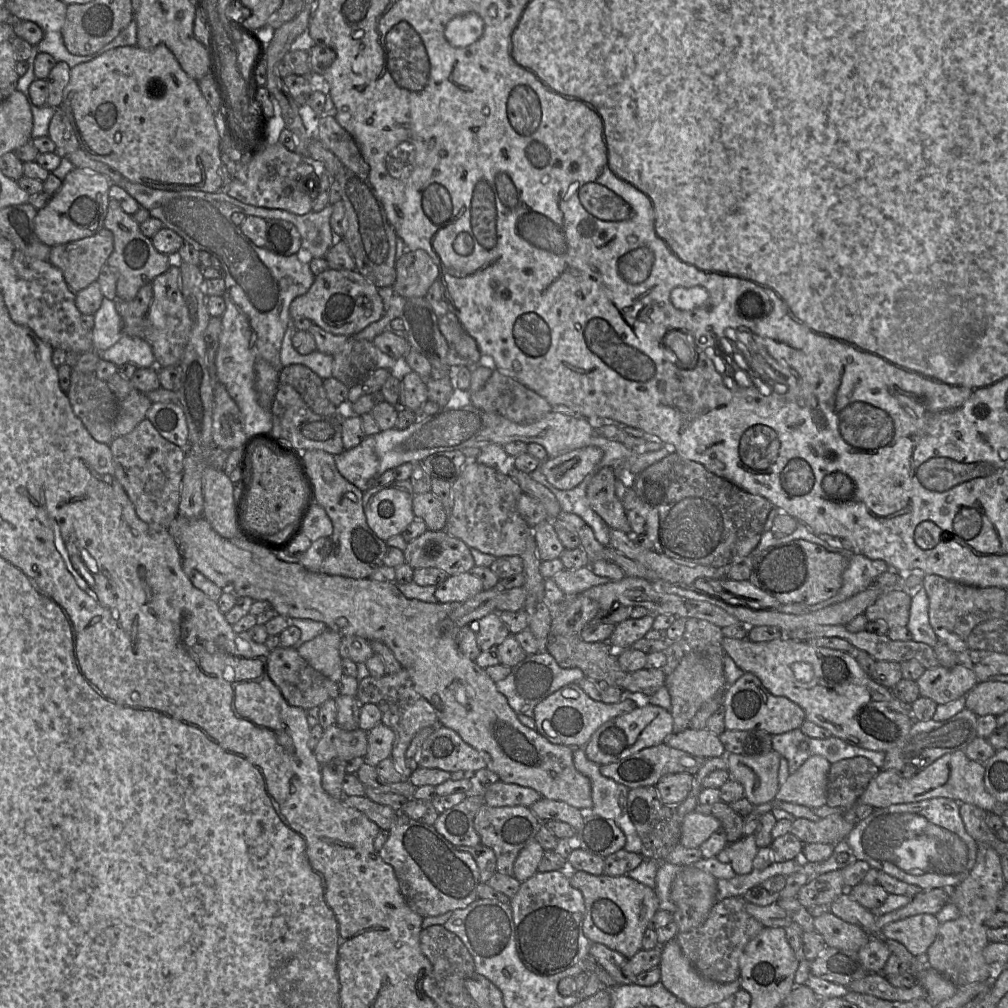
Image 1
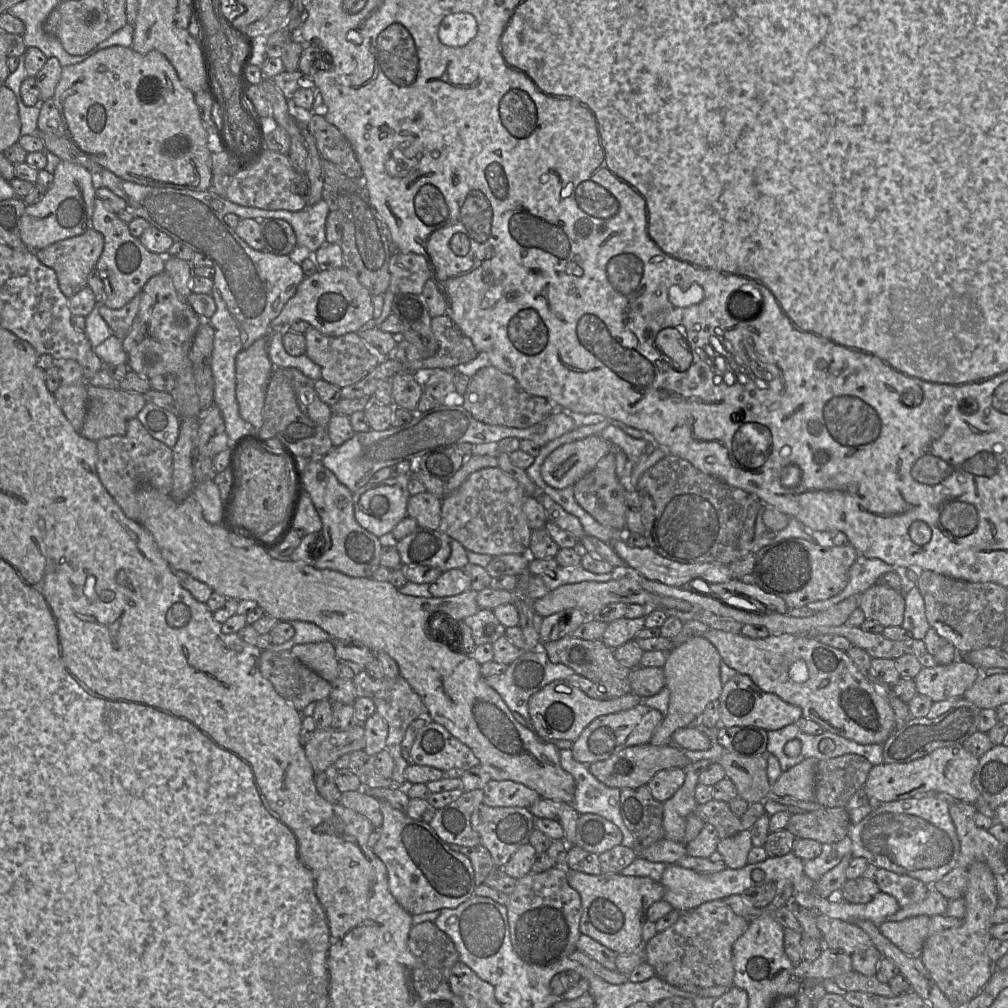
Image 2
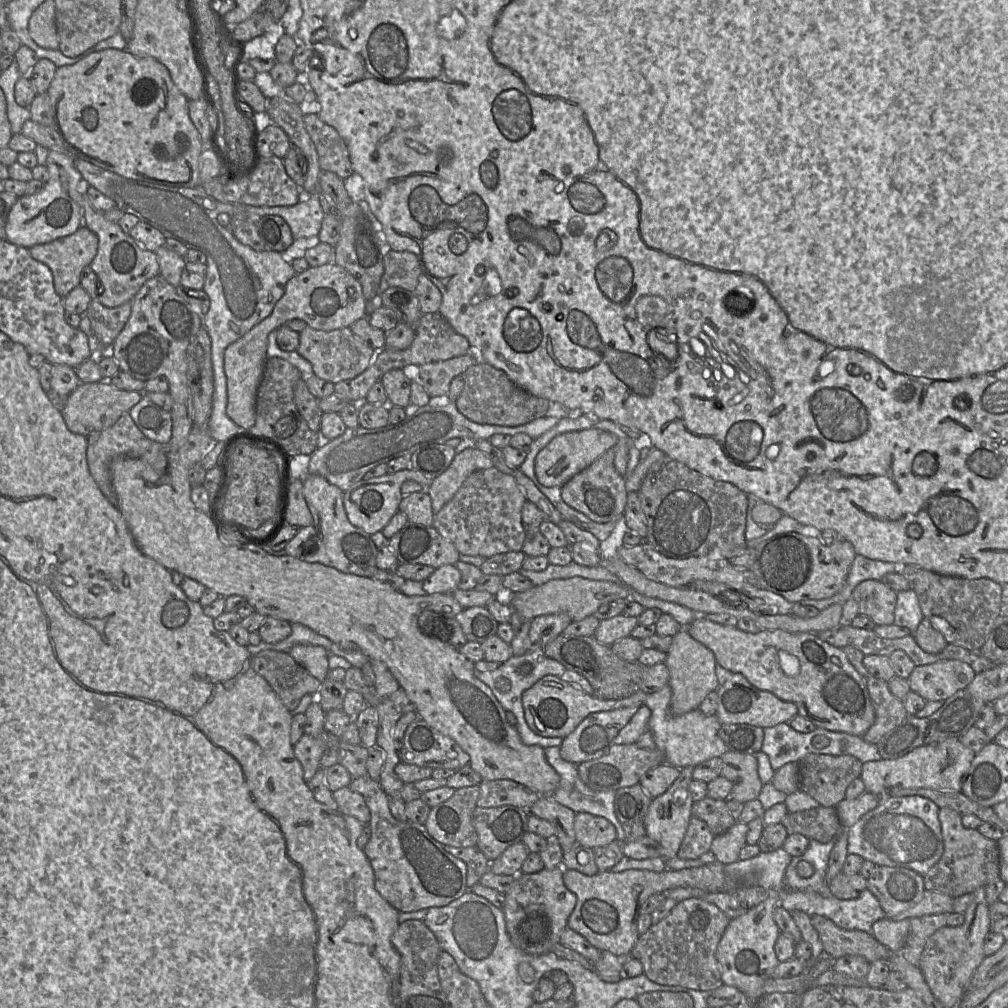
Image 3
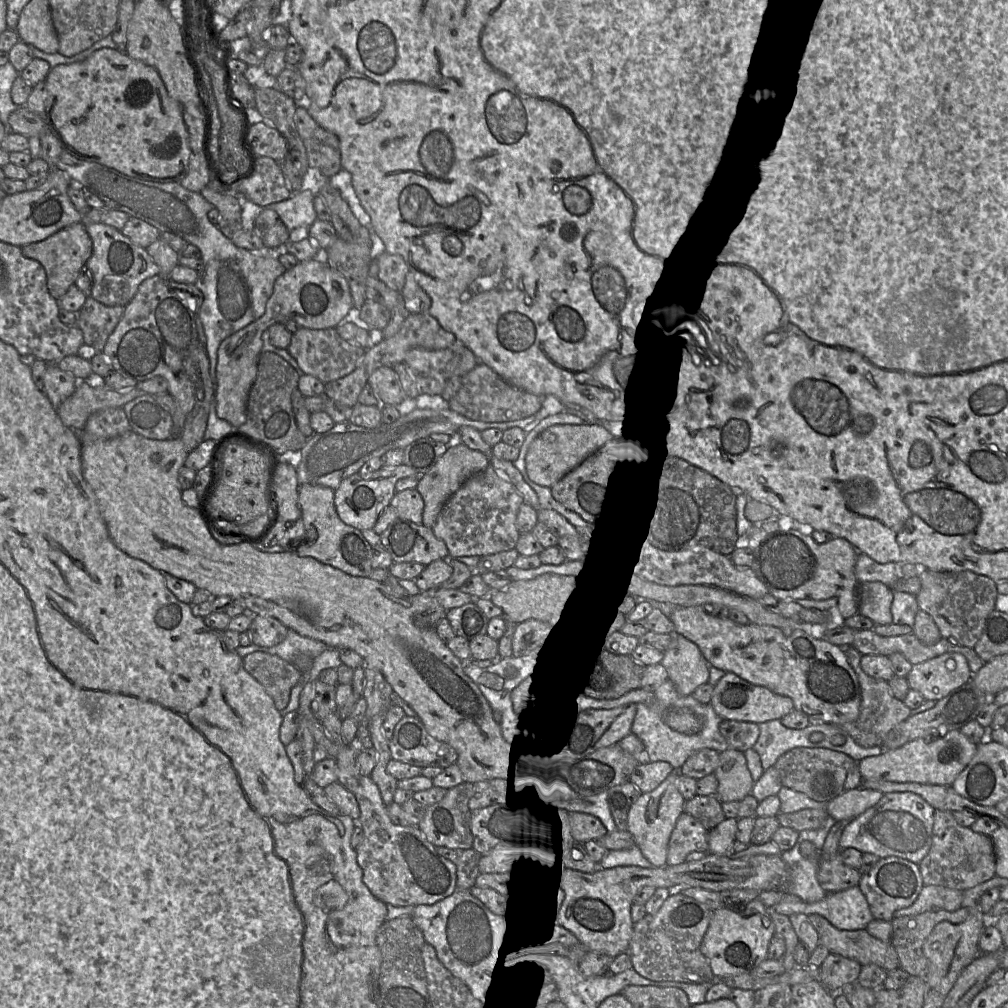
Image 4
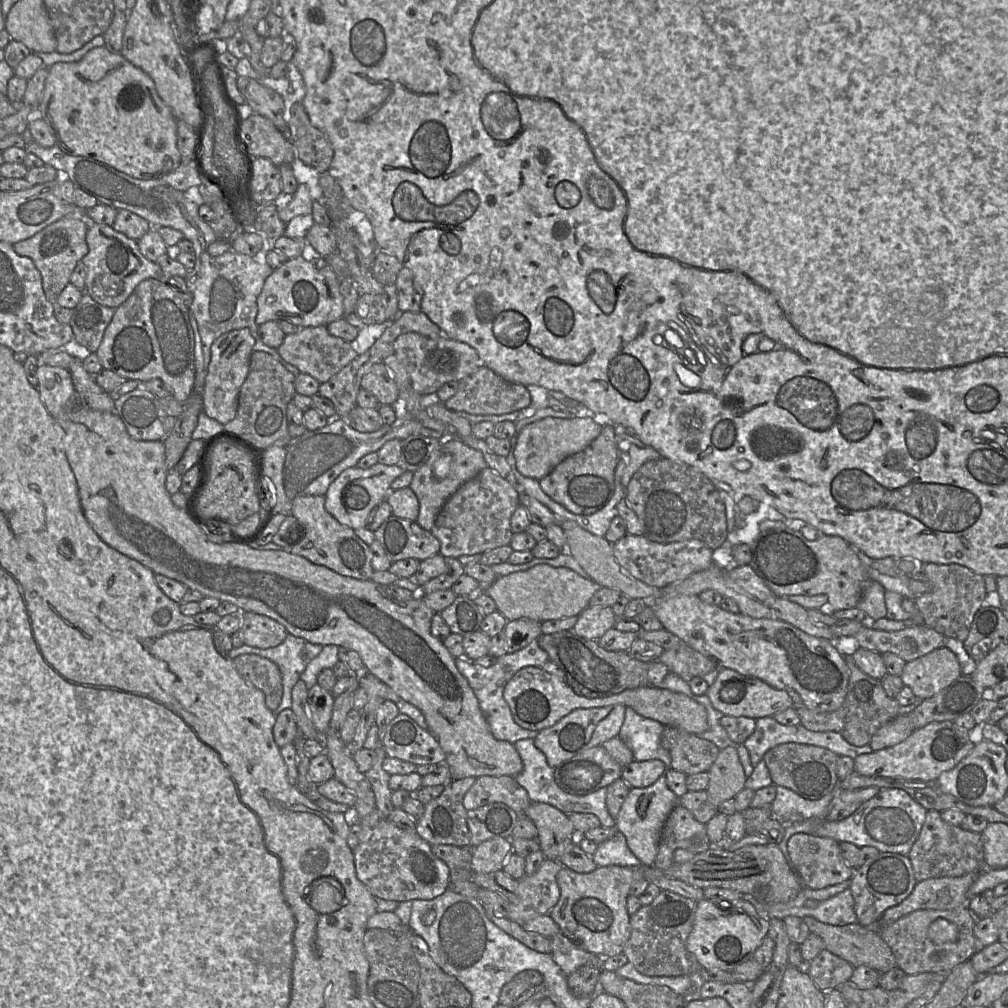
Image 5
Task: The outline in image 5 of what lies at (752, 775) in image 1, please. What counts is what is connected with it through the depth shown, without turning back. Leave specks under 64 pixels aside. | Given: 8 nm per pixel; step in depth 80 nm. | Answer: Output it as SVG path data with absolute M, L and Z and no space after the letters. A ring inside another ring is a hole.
M736 746L720 750L708 771L709 784L706 792L713 805L718 807L746 787L746 776Z

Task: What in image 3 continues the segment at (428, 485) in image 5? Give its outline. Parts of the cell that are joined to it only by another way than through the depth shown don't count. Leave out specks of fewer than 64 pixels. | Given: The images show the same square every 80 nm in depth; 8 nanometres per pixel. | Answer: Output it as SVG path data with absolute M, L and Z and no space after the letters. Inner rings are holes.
M467 447L458 452L449 468L427 489L434 514L454 497L471 473L491 467L494 467L493 462L478 449Z

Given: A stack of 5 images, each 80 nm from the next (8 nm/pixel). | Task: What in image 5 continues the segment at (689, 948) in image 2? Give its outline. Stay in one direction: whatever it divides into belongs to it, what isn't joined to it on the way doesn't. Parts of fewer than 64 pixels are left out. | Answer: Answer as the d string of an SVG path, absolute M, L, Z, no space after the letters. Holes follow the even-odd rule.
M661 890L651 904L641 906L630 916L631 934L623 949L628 962L646 976L675 977L699 973L701 965L686 948L695 911L696 901Z

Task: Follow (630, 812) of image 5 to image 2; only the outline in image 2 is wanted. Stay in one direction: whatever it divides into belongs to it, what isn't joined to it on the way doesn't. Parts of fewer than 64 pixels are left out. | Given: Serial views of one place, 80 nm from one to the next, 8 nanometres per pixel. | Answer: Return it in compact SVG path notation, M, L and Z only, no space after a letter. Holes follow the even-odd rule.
M703 759L691 762L685 769L685 781L677 792L664 805L663 827L665 838L675 842L684 842L686 821L698 805L695 801L695 789L700 774L714 761Z

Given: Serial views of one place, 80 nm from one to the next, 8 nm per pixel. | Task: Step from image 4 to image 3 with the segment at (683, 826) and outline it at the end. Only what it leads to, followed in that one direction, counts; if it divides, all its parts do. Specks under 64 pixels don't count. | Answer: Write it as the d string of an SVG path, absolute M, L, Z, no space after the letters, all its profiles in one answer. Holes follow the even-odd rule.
M692 816L677 857L681 859L701 857L710 851L714 837L715 835L704 821Z

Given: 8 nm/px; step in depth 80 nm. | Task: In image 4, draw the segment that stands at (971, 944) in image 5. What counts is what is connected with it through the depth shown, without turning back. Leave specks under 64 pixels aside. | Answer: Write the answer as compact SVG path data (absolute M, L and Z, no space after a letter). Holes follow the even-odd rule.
M961 906L955 911L926 911L892 920L893 945L899 960L899 967L911 977L923 979L927 960L923 954L923 945L936 924L947 921L960 924L966 920L969 908Z

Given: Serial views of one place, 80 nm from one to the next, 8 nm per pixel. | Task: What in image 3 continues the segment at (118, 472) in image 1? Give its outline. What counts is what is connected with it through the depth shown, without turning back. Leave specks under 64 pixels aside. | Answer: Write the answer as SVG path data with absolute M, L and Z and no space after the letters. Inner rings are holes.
M124 413L108 429L92 432L87 436L87 462L89 471L104 496L117 506L117 496L112 486L110 466L121 457L138 458L149 464L158 474L164 474L167 465L167 447L148 439L137 427L129 413Z

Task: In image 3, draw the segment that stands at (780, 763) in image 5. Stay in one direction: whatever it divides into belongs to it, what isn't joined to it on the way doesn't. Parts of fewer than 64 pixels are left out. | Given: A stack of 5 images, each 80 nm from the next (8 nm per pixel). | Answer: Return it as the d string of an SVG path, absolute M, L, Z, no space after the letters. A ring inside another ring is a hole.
M809 754L800 763L800 790L821 806L836 807L850 783L861 776L863 763L852 755Z

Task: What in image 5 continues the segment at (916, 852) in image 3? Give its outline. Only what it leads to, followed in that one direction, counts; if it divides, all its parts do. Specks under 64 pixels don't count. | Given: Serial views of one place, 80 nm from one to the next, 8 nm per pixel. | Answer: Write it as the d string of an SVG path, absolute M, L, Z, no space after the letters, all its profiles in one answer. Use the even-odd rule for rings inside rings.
M880 789L878 794L861 804L850 816L839 821L818 823L815 836L829 837L856 846L872 846L880 852L898 853L908 856L919 837L927 810L901 789Z

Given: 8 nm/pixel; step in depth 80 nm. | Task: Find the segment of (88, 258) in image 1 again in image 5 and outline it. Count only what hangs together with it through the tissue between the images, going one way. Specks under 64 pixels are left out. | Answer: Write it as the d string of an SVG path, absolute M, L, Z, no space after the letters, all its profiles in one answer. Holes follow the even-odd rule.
M63 217L32 237L12 244L18 255L28 257L33 261L41 274L46 298L52 303L56 303L58 296L70 283L70 276L74 268L88 252L87 228L88 223L82 220Z

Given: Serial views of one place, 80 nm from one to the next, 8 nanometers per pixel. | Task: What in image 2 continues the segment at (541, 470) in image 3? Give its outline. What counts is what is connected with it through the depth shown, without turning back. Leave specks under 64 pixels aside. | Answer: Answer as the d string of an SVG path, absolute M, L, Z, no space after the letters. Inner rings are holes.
M599 435L564 443L547 455L541 476L556 489L573 486L613 449L613 444Z

